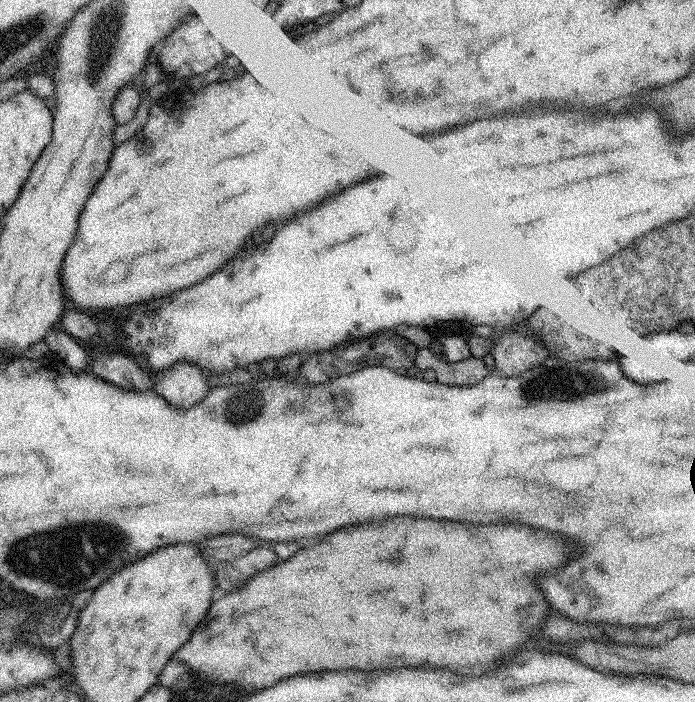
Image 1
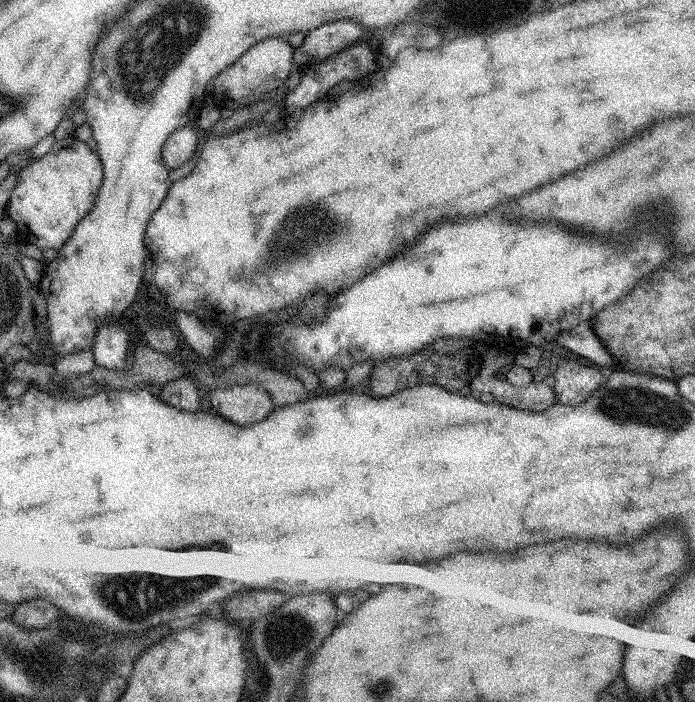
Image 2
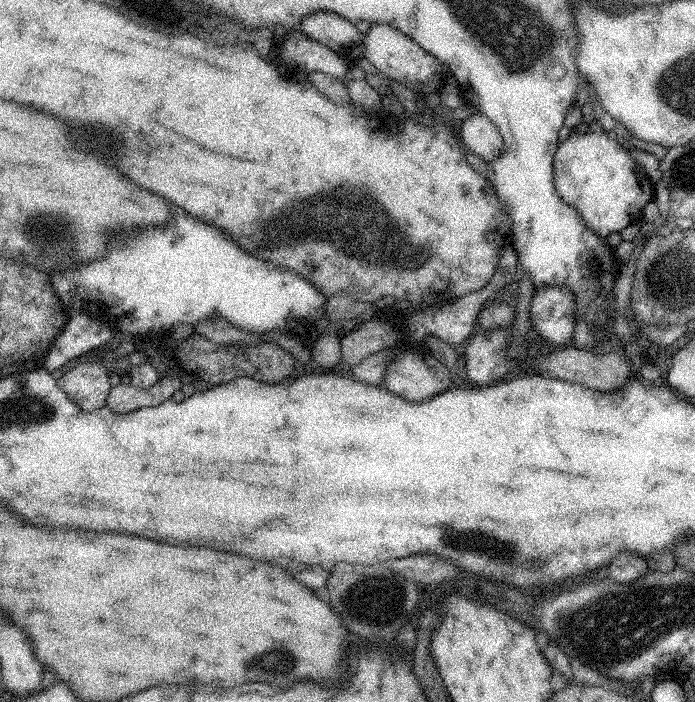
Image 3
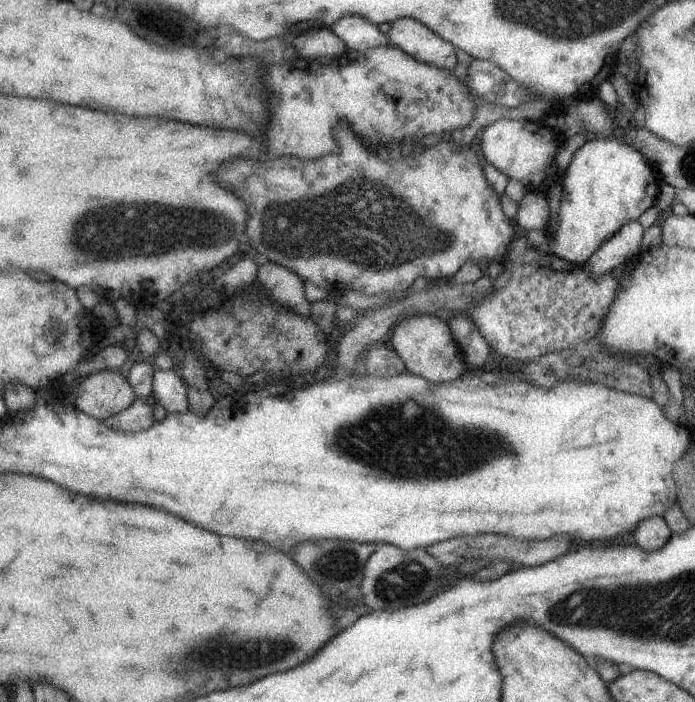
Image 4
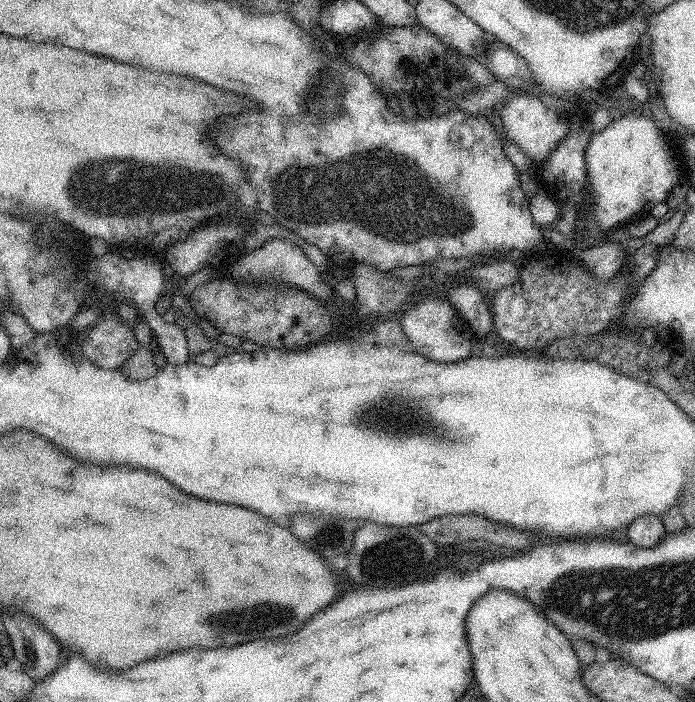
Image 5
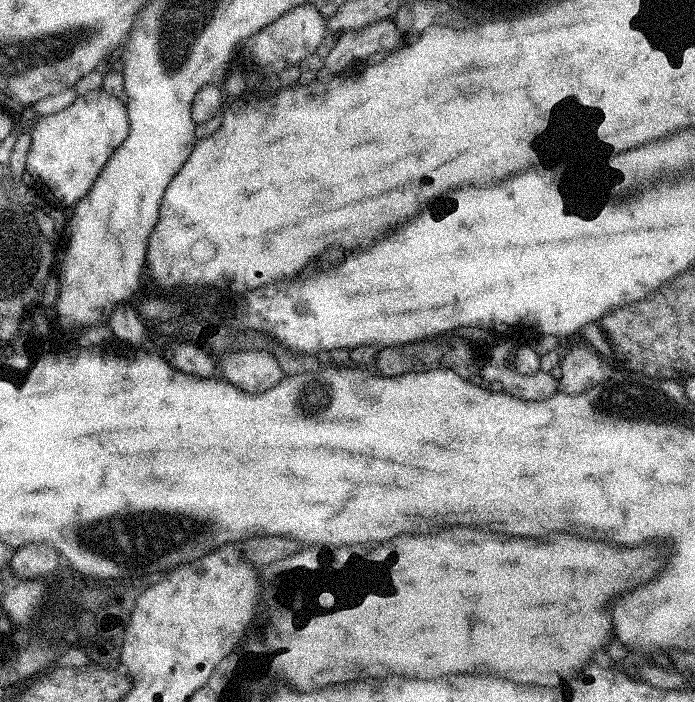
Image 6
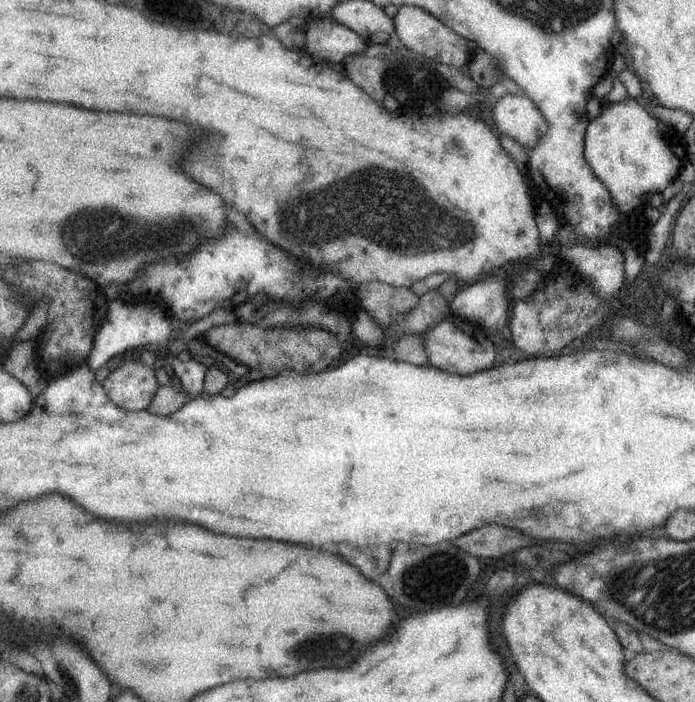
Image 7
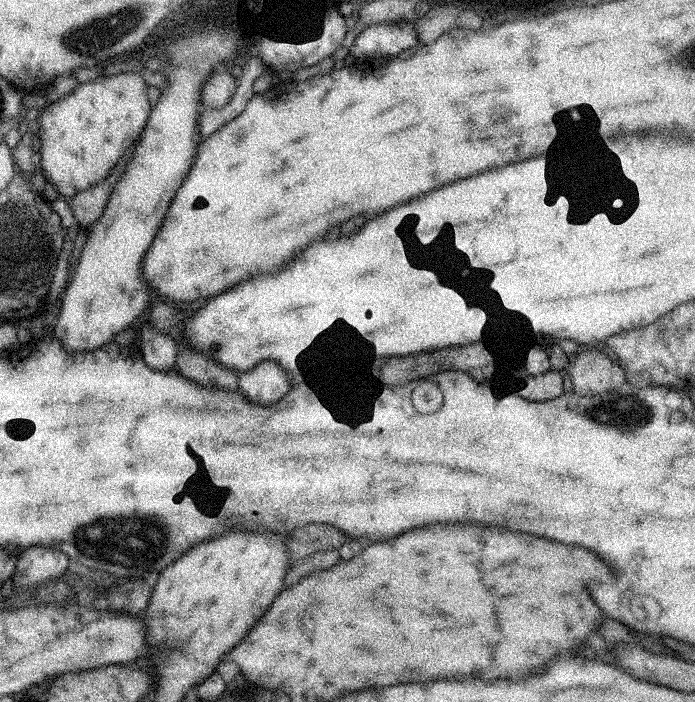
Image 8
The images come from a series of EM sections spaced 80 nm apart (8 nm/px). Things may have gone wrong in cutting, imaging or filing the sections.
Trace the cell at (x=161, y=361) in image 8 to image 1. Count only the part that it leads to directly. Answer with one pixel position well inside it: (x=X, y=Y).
(x=59, y=342)

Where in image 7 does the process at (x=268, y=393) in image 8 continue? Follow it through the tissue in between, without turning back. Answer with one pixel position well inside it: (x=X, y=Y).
(x=454, y=348)

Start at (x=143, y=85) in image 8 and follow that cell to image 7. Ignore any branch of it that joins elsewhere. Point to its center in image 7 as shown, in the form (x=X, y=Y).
(x=627, y=148)

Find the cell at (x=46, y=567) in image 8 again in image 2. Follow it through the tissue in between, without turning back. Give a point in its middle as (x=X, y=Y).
(x=36, y=614)

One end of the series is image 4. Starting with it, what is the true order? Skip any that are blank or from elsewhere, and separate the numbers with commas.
4, 5, 7, 3, 2, 6, 1, 8

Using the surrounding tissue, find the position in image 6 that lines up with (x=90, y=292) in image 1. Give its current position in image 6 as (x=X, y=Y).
(x=164, y=279)

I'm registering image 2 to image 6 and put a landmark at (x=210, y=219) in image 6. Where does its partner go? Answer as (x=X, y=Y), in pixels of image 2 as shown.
(x=191, y=253)

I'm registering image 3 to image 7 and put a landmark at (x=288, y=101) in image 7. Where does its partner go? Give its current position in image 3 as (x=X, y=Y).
(x=256, y=113)

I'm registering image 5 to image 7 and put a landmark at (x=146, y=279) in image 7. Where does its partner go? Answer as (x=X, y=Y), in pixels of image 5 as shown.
(x=141, y=236)

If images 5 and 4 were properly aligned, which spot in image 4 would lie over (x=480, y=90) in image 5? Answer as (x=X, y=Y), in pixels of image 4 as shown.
(x=460, y=112)

